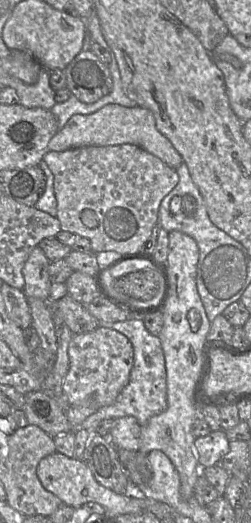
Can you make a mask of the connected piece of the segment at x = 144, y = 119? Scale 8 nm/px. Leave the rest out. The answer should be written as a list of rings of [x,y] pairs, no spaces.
[[[118,104],[105,105],[92,114],[73,115],[66,125],[52,137],[48,150],[62,152],[79,147],[120,144],[139,146],[174,169],[177,169],[183,162],[171,142],[157,130],[154,115],[149,109],[140,106],[130,108]]]

